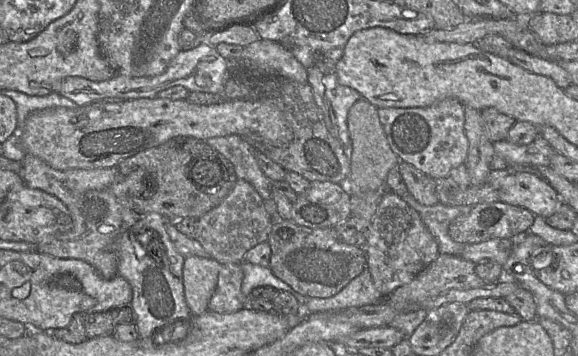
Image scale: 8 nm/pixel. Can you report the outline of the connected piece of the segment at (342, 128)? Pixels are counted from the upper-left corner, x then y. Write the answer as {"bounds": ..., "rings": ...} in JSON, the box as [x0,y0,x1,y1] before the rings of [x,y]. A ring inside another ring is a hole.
{"bounds":[322,73,362,160],"rings":[[[335,73],[325,74],[322,77],[322,83],[325,87],[325,95],[335,114],[338,139],[348,150],[350,160],[351,142],[347,128],[347,115],[350,107],[362,96],[355,89],[341,85]]]}

